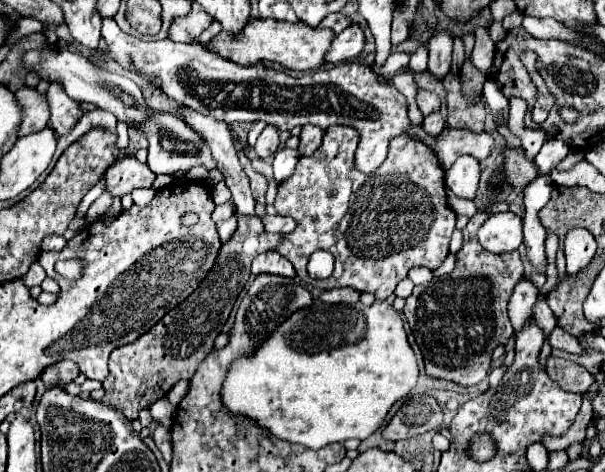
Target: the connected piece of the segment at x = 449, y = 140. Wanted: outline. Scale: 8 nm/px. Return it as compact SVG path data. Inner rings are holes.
M113 17L103 19L101 37L107 41L111 59L119 61L125 69L135 69L145 77L159 79L165 95L183 103L203 115L217 121L265 121L277 125L279 131L291 131L295 125L317 125L327 129L329 125L349 125L359 133L359 147L355 151L355 167L361 173L371 175L389 155L389 143L397 135L409 135L425 143L439 159L445 171L451 169L459 155L473 155L479 161L491 153L493 137L485 131L475 133L467 127L445 131L437 137L429 135L423 125L413 125L407 111L407 99L393 87L381 85L371 67L347 61L331 69L317 69L303 77L291 77L263 63L239 65L231 59L223 59L215 51L207 51L201 43L175 43L165 41L141 41L119 29Z

